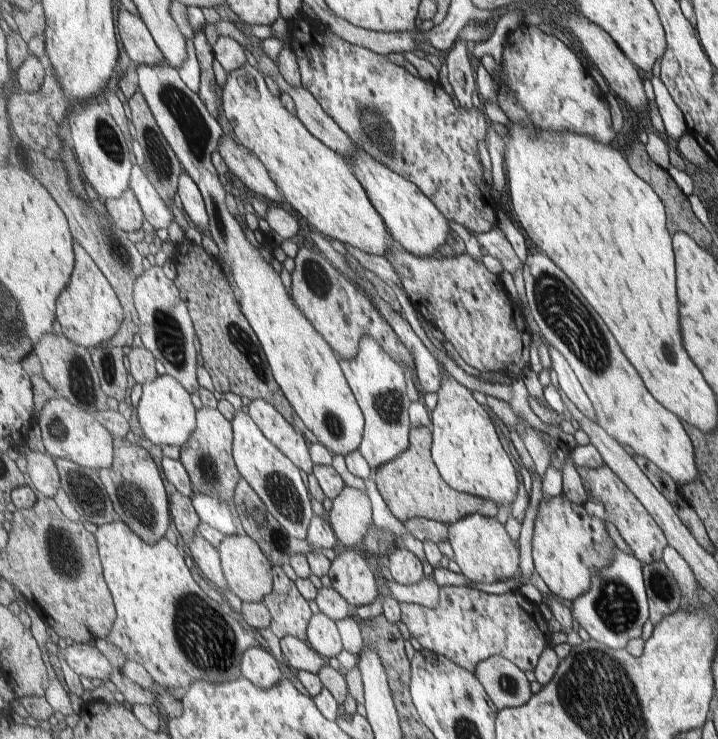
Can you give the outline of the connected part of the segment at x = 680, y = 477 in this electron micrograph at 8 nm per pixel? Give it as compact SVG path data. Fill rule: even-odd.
M543 252L530 254L527 256L525 264L523 279L525 280L529 310L545 342L557 347L557 350L565 356L574 373L579 377L581 384L595 405L597 422L617 442L627 444L641 458L652 460L666 473L669 473L678 482L680 488L691 480L695 480L699 472L697 472L697 462L695 462L695 450L693 450L693 444L691 444L685 424L673 411L665 408L651 394L644 378L629 360L604 318L601 318L597 310L591 306L573 279L569 278L569 275L565 274L565 271L548 254Z

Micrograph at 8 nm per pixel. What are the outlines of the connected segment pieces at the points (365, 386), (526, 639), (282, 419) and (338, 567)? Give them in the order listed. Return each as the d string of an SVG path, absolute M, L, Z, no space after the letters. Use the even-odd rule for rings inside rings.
M366 335L361 338L359 350L354 359L340 358L340 363L366 418L364 439L359 449L369 461L372 469L376 470L378 466L395 460L410 447L410 432L413 426L409 409L413 402L409 398L405 370L403 368L399 370L395 366L395 359L367 358L369 350L371 352L377 350L375 342L369 344L367 338L373 337Z
M465 586L441 588L441 602L439 608L429 608L417 603L400 603L401 621L406 625L410 634L424 649L446 656L476 674L477 665L485 659L495 655L507 657L523 672L535 672L544 650L550 646L550 633L547 620L539 610L539 605L528 602L521 593L497 595L482 592Z
M257 400L251 404L250 415L283 454L292 458L306 474L314 472L310 443L276 406L265 400Z
M341 547L336 550L337 558L332 561L330 580L332 586L352 606L365 606L375 602L379 596L377 576L369 568L367 558L360 551Z

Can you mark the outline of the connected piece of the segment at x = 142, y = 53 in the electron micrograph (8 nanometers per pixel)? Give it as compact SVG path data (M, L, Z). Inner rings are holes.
M121 7L118 12L118 33L132 65L169 65L141 15Z

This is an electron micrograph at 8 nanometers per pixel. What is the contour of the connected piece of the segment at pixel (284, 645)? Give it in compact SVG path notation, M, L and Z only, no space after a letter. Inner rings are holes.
M296 636L283 637L280 639L280 646L284 658L294 672L306 670L318 674L328 664L327 659L322 657L309 642L303 642Z

